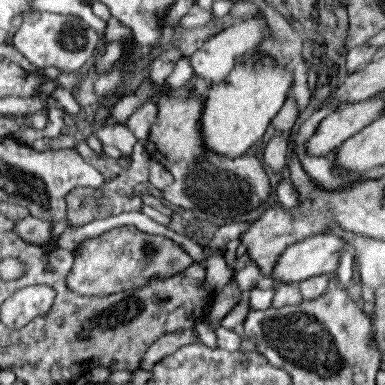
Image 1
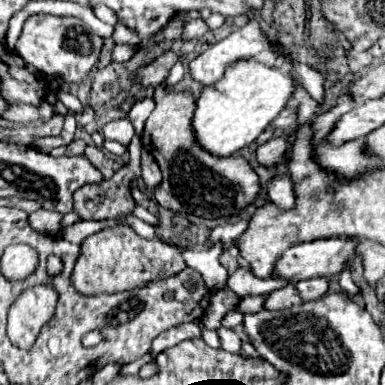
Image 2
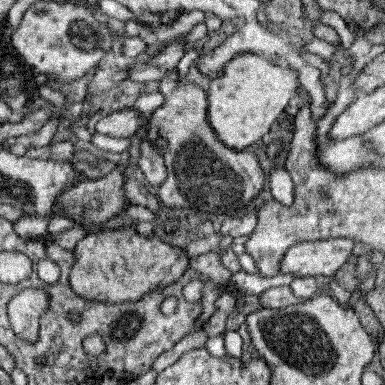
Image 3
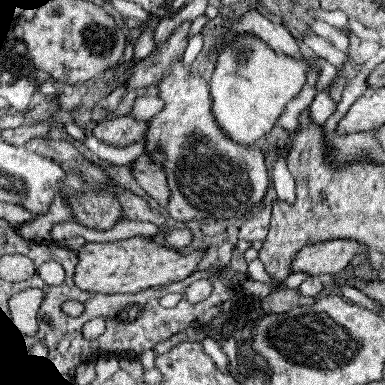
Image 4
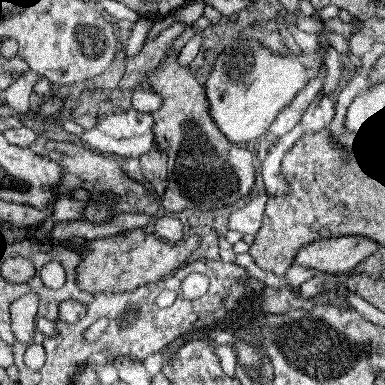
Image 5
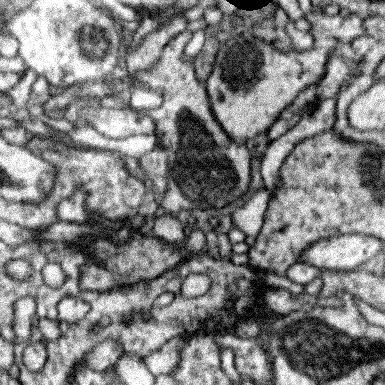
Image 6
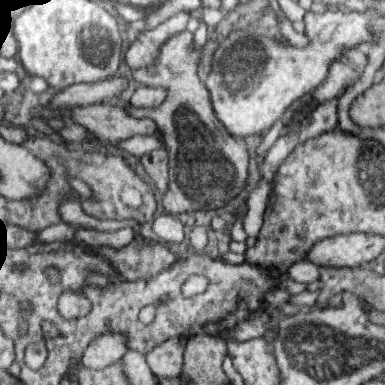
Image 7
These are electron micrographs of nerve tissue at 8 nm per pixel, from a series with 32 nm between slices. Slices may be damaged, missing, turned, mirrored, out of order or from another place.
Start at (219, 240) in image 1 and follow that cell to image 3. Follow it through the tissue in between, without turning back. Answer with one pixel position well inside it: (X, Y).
(243, 226)

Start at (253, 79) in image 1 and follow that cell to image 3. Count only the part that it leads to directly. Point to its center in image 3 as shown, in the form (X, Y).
(247, 102)

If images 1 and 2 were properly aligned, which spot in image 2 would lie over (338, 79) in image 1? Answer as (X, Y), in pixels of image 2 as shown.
(343, 83)

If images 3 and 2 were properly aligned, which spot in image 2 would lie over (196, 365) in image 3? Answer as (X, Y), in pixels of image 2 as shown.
(195, 353)

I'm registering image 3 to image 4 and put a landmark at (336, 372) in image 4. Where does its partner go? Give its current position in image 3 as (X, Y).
(319, 381)

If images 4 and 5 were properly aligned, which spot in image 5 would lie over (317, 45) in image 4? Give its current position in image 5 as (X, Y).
(311, 44)

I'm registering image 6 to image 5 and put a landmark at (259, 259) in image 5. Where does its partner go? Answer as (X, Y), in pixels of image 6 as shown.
(259, 259)

